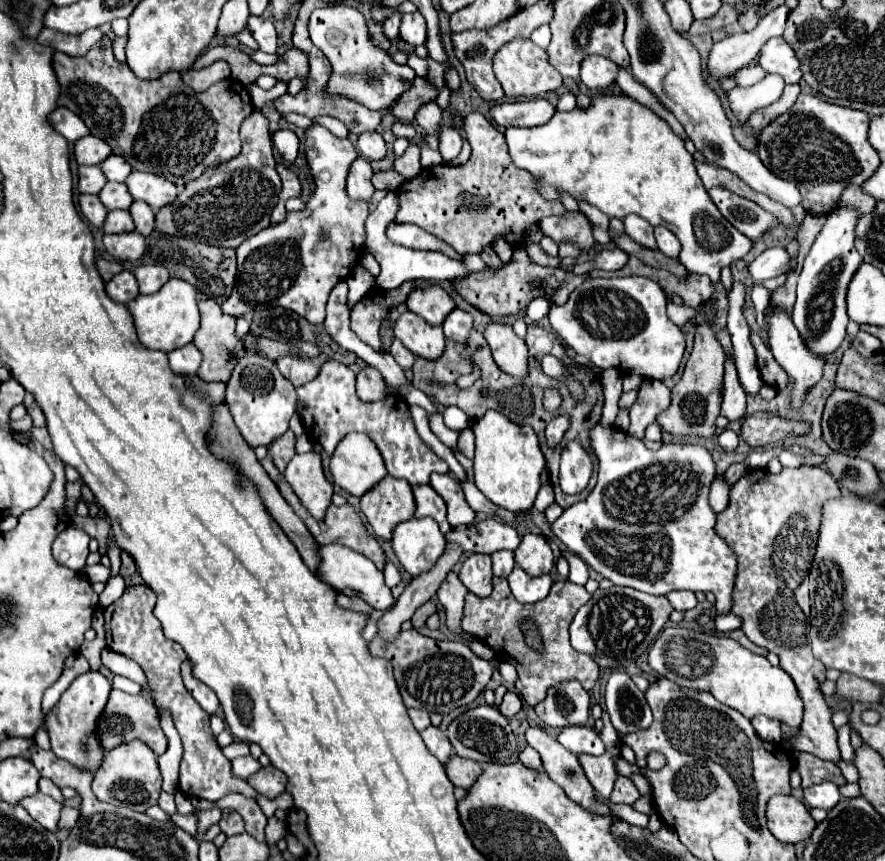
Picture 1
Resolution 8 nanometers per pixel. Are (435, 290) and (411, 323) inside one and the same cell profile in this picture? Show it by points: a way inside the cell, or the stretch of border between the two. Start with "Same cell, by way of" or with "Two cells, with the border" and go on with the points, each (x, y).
Two cells, with the border (408, 310), (417, 313), (422, 319), (425, 319), (425, 322), (428, 322), (430, 325), (442, 326)

